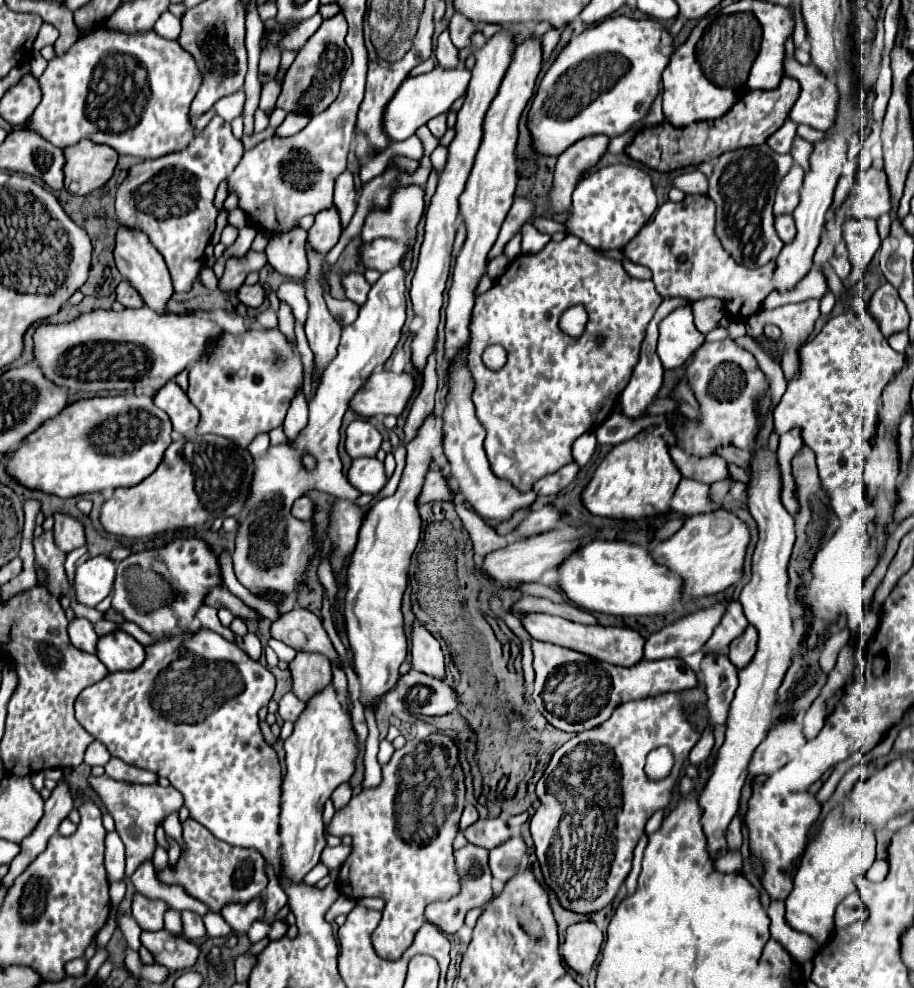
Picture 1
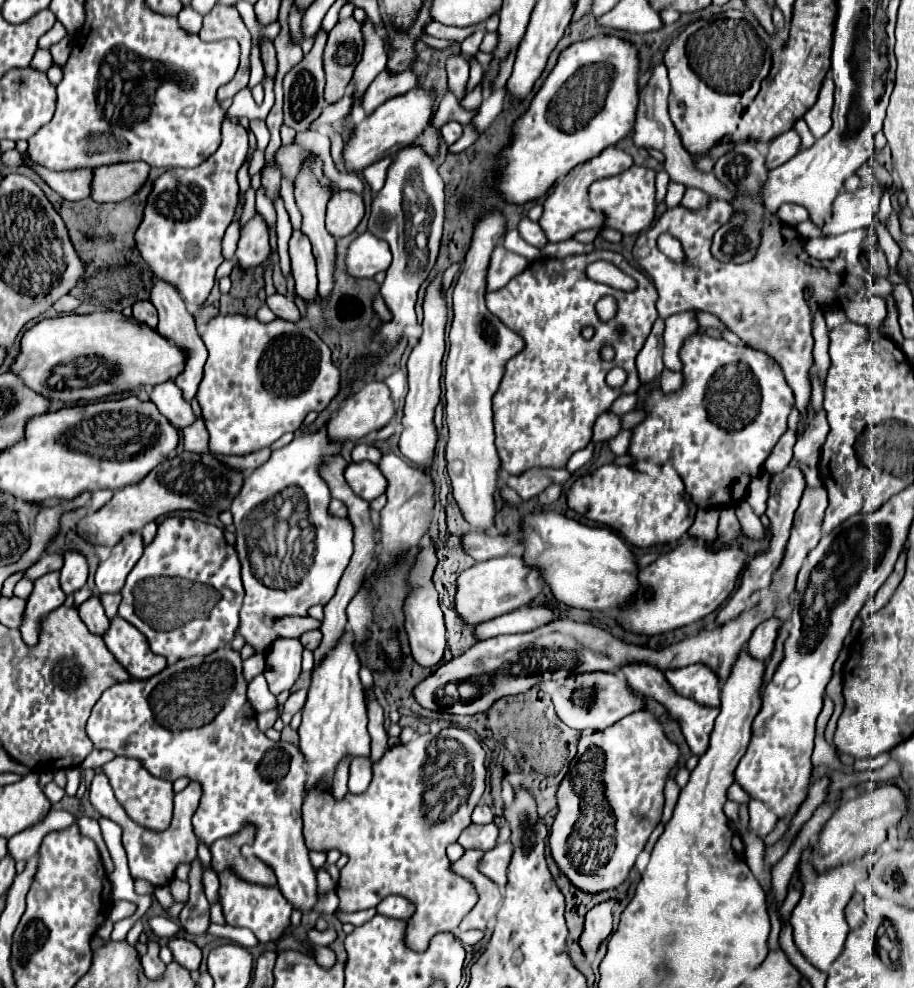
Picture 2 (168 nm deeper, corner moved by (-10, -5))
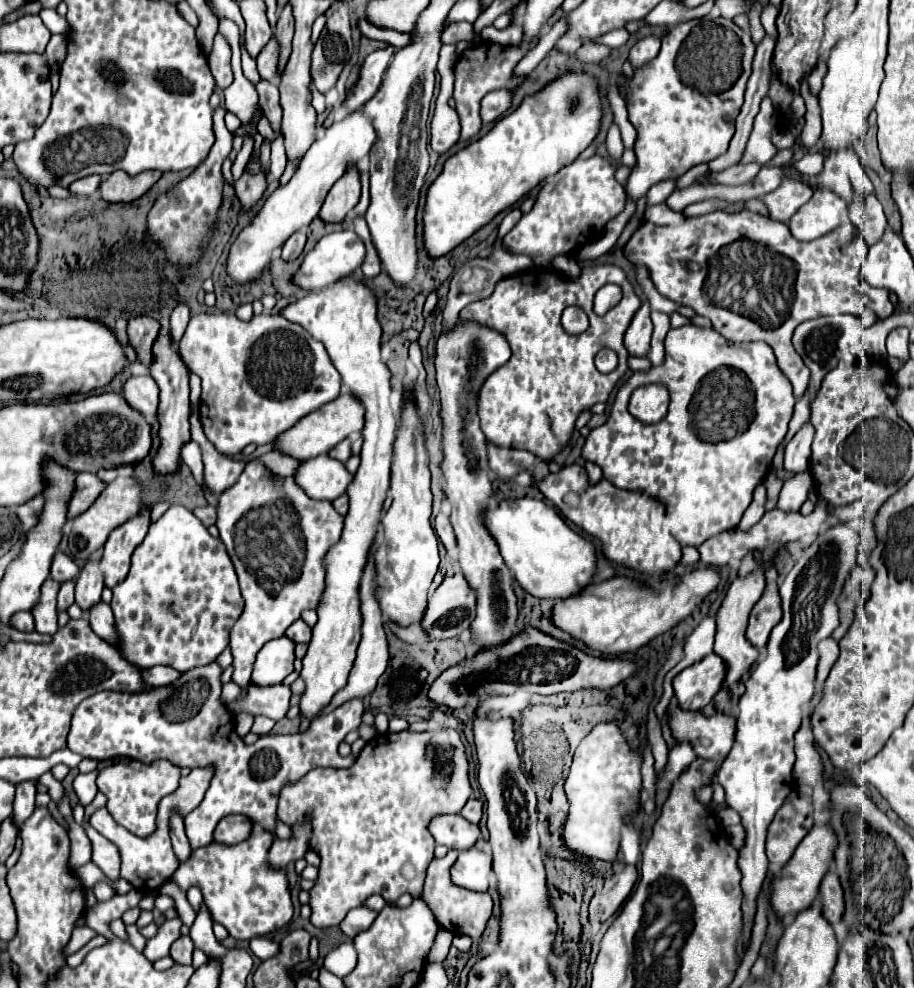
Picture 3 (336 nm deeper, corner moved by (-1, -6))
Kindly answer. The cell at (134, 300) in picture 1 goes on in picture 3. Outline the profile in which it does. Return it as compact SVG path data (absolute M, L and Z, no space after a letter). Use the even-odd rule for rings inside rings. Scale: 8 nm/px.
M134 317L128 323L128 345L136 353L136 361L142 365L152 363L152 345L158 339L160 323L150 317Z

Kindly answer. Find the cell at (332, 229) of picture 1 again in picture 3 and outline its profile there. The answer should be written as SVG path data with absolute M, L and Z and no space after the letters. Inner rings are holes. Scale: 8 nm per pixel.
M352 165L328 191L320 217L330 223L342 223L346 213L356 207L358 199L360 199L360 169Z

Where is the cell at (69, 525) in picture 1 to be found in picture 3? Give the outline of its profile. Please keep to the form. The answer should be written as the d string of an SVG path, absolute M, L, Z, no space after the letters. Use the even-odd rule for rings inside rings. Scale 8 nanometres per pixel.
M66 581L58 593L58 611L66 611L74 603L74 581Z

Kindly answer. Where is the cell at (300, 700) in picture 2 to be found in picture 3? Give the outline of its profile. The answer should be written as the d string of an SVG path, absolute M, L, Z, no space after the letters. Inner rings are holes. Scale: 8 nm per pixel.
M278 683L278 685L248 685L246 693L232 701L228 705L228 709L238 715L238 713L250 713L250 715L266 715L274 721L282 719L290 707L290 697L292 697L292 689L290 685Z

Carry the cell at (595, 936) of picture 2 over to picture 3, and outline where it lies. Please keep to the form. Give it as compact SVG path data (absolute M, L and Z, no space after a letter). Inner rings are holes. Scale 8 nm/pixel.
M624 865L620 871L616 871L606 883L600 895L594 895L590 901L590 921L606 921L612 917L618 907L626 901L630 895L634 883L638 879L636 865Z

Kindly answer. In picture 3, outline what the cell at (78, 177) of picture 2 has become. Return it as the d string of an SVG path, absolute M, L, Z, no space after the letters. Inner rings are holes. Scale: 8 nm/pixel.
M88 175L88 177L82 177L82 179L74 181L74 185L70 185L70 191L80 195L80 197L88 197L88 195L98 191L100 181L102 181L100 175Z

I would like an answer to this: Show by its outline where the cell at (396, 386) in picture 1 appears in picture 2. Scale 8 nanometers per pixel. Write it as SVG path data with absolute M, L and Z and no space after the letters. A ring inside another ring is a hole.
M369 382L369 384L363 384L355 394L351 394L341 404L335 418L329 420L327 428L329 428L329 436L339 442L357 440L357 438L363 438L375 430L381 430L383 426L387 426L391 422L393 416L395 416L395 404L393 404L389 386L385 382Z

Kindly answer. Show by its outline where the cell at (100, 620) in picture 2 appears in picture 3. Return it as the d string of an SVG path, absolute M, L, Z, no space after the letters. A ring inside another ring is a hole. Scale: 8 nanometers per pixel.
M90 559L78 579L76 579L76 603L82 607L84 615L86 611L100 601L100 593L104 589L104 577L102 577L102 565L98 559Z

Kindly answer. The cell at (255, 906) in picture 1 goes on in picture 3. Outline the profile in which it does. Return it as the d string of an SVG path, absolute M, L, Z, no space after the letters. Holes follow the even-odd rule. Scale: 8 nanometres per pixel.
M252 821L252 831L250 837L244 839L242 843L236 845L222 845L222 843L208 843L200 849L194 849L190 857L180 865L180 869L174 873L174 883L186 893L190 885L198 885L204 903L210 911L210 917L214 923L220 923L228 929L228 933L236 939L252 939L258 935L266 935L270 931L276 931L284 927L292 919L292 901L290 901L290 887L288 887L288 877L286 869L276 869L268 863L268 849L272 841L276 839L274 833L266 831L262 825Z

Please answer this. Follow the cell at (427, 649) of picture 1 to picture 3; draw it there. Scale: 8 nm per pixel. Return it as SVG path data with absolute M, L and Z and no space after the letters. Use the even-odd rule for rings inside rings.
M412 401L404 403L396 445L392 461L392 507L382 519L382 537L374 551L374 571L376 587L374 597L392 621L406 627L422 619L422 609L426 609L428 587L438 571L438 537L430 525L432 515L432 493L430 493L430 471L428 453L422 439L422 419L418 407Z

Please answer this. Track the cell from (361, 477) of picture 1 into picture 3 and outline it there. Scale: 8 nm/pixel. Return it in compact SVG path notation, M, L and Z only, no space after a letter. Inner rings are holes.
M318 455L298 465L294 471L294 481L310 499L334 501L346 493L352 473L346 471L344 463L334 461L328 455Z

